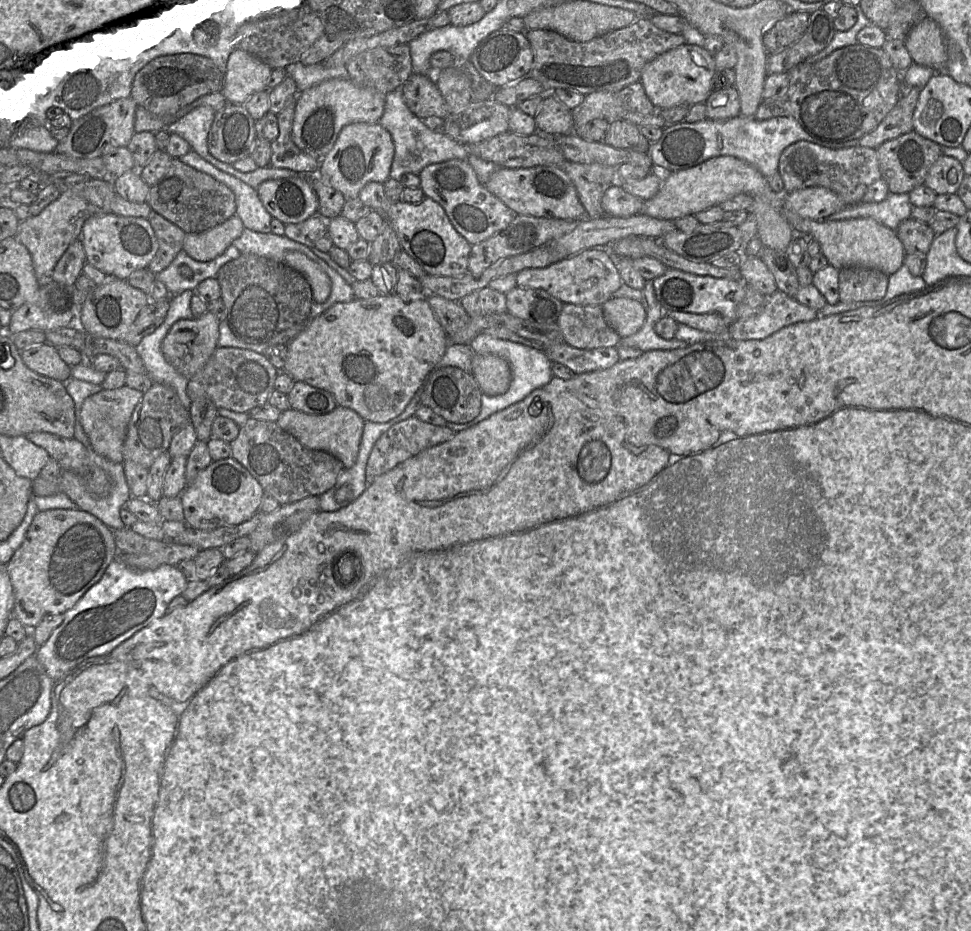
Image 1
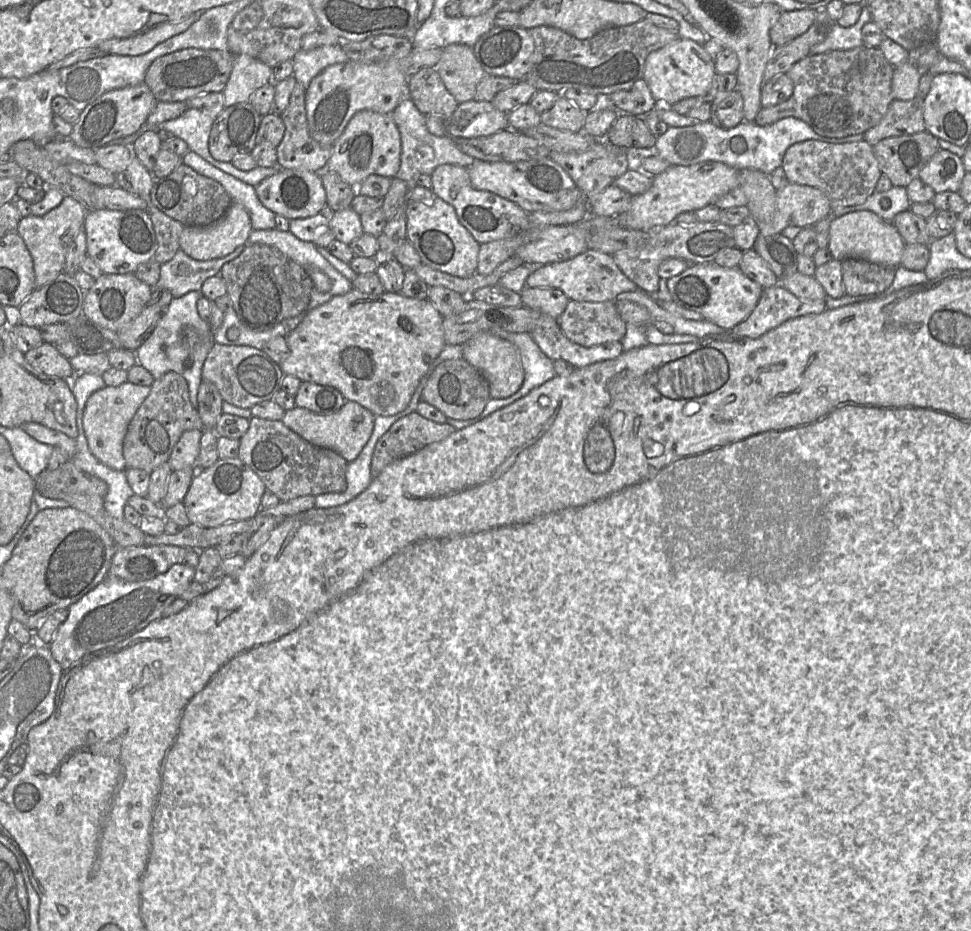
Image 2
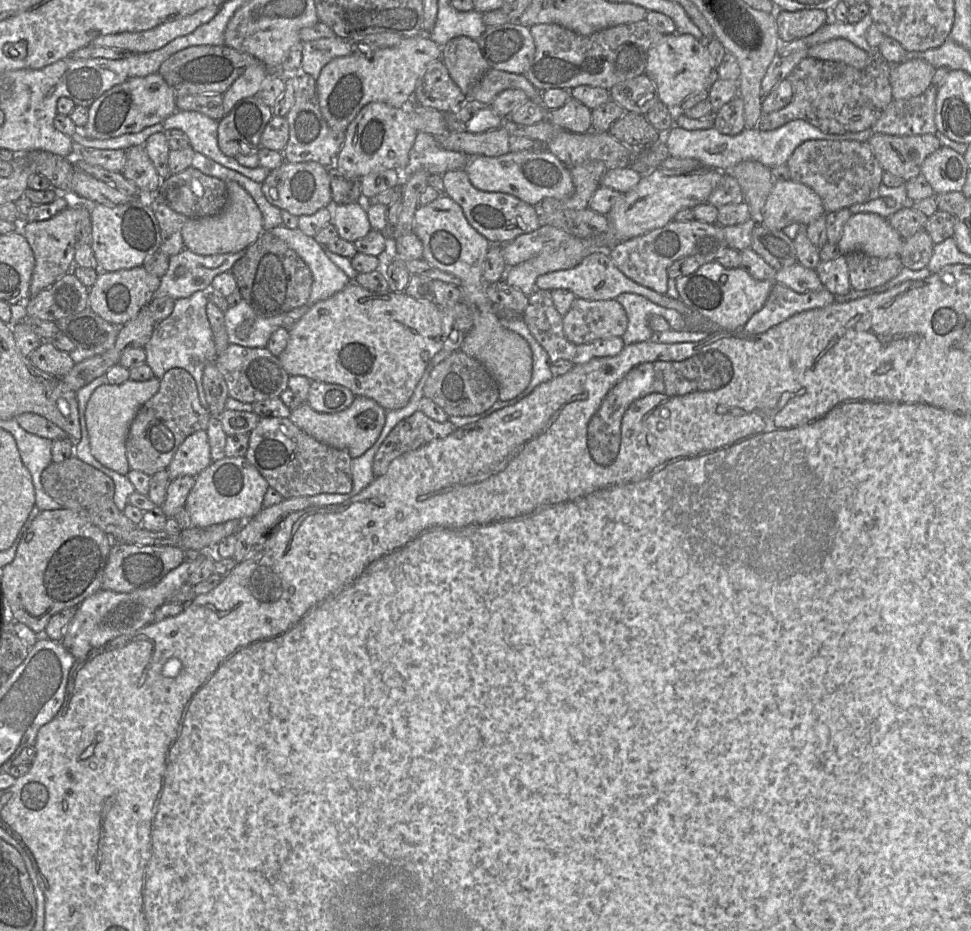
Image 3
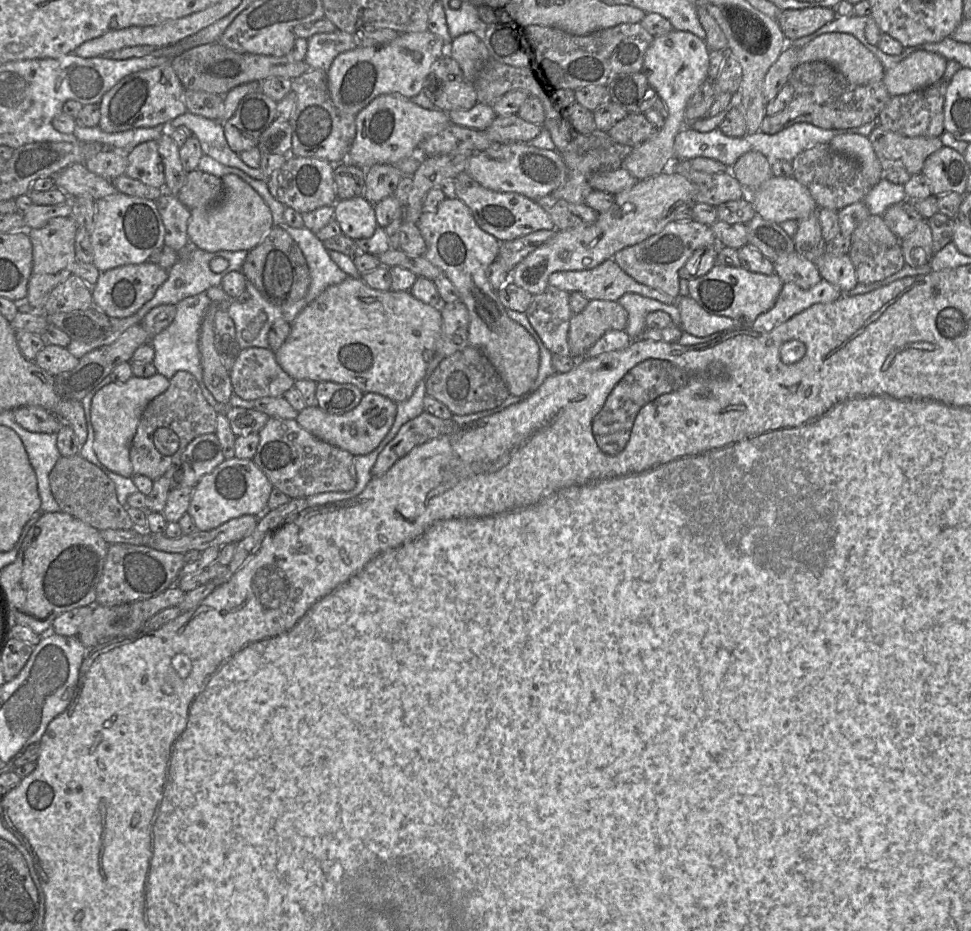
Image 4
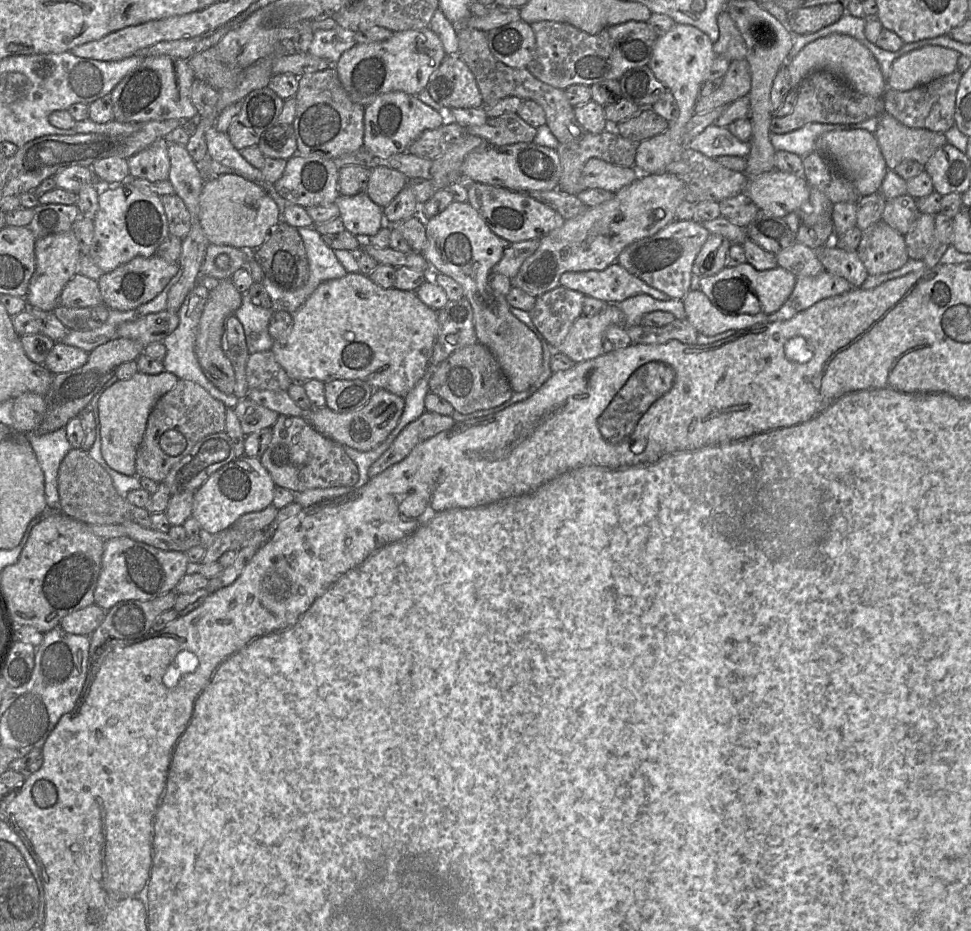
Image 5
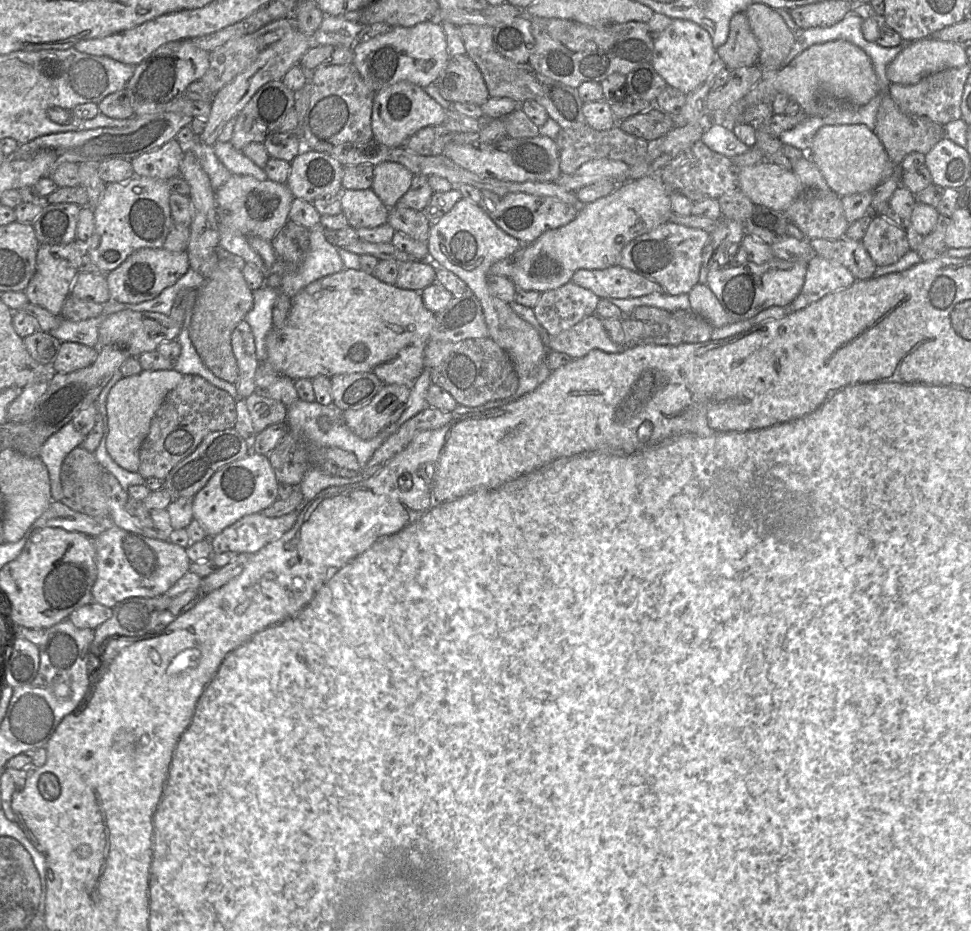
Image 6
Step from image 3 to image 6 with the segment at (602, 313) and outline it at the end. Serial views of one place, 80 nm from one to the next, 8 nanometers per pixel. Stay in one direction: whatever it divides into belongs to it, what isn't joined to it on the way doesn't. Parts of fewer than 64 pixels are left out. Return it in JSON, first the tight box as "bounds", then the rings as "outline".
{"bounds":[549,314,626,359],"outline":[[[595,314],[584,318],[557,336],[550,337],[549,347],[552,351],[565,353],[572,359],[582,358],[592,350],[617,353],[626,348],[609,338],[602,319]]]}

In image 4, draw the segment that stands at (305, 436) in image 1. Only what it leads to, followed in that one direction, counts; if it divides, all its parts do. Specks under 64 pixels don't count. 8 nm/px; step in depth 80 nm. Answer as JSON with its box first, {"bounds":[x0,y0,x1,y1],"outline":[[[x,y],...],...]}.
{"bounds":[297,393,397,455],"outline":[[[364,393],[357,407],[343,414],[332,414],[317,406],[301,410],[297,423],[320,440],[350,452],[352,455],[366,455],[375,450],[391,429],[397,414],[397,403],[377,393]]]}

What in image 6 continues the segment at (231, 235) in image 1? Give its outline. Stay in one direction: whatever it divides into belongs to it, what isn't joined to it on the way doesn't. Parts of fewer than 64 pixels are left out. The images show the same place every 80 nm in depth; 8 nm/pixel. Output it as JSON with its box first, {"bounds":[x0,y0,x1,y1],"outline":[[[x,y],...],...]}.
{"bounds":[215,174,294,241],"outline":[[[232,174],[226,183],[215,191],[218,230],[220,226],[224,226],[248,237],[257,236],[271,241],[289,220],[289,211],[294,198],[286,183],[269,179],[260,181],[253,176]]]}

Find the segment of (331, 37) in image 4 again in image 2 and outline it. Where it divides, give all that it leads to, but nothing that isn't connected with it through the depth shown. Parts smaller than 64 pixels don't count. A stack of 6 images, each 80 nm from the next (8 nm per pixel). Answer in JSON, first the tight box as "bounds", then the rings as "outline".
{"bounds":[293,43,347,87],"outline":[[[343,43],[322,46],[310,51],[300,49],[293,58],[293,75],[296,81],[307,87],[310,81],[325,68],[347,62]]]}

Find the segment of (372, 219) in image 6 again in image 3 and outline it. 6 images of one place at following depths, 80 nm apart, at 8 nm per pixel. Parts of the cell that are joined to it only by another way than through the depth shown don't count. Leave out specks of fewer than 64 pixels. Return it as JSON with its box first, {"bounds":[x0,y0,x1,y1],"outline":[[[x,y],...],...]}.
{"bounds":[329,199,370,243],"outline":[[[363,199],[362,203],[357,201],[335,205],[331,202],[329,207],[332,210],[332,224],[336,227],[338,237],[353,243],[370,232],[368,206]]]}

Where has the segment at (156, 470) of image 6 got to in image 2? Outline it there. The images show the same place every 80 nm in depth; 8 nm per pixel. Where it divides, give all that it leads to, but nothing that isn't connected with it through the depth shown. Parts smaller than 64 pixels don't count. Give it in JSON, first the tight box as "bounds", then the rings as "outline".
{"bounds":[123,371,204,474],"outline":[[[168,371],[154,380],[149,395],[129,423],[123,442],[127,468],[142,469],[150,474],[162,463],[169,461],[181,435],[192,429],[203,430],[204,425],[197,408],[190,401],[188,383],[179,373]]]}

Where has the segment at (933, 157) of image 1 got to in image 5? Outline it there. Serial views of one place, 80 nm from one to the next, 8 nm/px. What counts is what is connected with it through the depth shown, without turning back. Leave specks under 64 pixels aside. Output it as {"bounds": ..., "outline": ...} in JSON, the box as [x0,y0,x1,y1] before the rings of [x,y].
{"bounds":[875,112,947,170],"outline":[[[885,112],[879,116],[875,137],[888,170],[894,170],[907,160],[925,166],[931,156],[947,143],[943,133],[909,128]]]}

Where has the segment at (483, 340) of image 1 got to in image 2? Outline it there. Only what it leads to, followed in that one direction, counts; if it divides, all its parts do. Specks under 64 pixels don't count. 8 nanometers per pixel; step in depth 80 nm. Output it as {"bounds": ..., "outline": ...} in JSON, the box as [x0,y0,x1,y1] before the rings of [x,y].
{"bounds":[447,330,556,430],"outline":[[[503,330],[489,333],[507,340],[517,347],[524,369],[523,384],[521,388],[510,397],[503,399],[490,398],[483,412],[476,418],[469,420],[448,418],[447,423],[456,430],[471,426],[495,411],[516,402],[556,375],[553,369],[553,361],[542,352],[529,333],[513,333]]]}

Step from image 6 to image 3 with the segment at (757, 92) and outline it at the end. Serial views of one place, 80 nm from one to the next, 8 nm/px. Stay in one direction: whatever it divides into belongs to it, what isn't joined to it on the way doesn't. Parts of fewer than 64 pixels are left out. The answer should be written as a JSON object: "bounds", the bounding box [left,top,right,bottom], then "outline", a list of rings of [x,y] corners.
{"bounds":[807,38,873,69],"outline":[[[836,38],[812,46],[808,49],[807,56],[843,62],[857,69],[864,69],[873,60],[869,53],[844,38]]]}

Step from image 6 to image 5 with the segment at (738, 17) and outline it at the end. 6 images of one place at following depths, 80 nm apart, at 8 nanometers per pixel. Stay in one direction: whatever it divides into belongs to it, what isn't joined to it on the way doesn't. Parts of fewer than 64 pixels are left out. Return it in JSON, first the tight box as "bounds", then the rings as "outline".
{"bounds":[713,11,747,61],"outline":[[[723,11],[717,17],[719,37],[713,43],[716,55],[723,56],[729,61],[743,60],[747,54],[744,39],[730,15]]]}

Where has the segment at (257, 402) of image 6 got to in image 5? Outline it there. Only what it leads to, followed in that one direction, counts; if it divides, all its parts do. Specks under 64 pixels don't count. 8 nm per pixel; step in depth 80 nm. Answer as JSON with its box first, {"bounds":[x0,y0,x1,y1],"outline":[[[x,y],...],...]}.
{"bounds":[234,399,280,436],"outline":[[[239,399],[234,407],[243,433],[247,436],[265,428],[272,428],[280,414],[249,399]]]}

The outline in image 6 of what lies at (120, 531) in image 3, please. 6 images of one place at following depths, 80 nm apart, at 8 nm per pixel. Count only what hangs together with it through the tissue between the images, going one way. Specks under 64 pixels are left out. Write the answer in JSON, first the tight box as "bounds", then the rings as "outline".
{"bounds":[61,447,108,517],"outline":[[[82,447],[73,449],[61,466],[61,502],[91,517],[108,517],[108,499],[101,487],[104,470],[94,453]]]}

